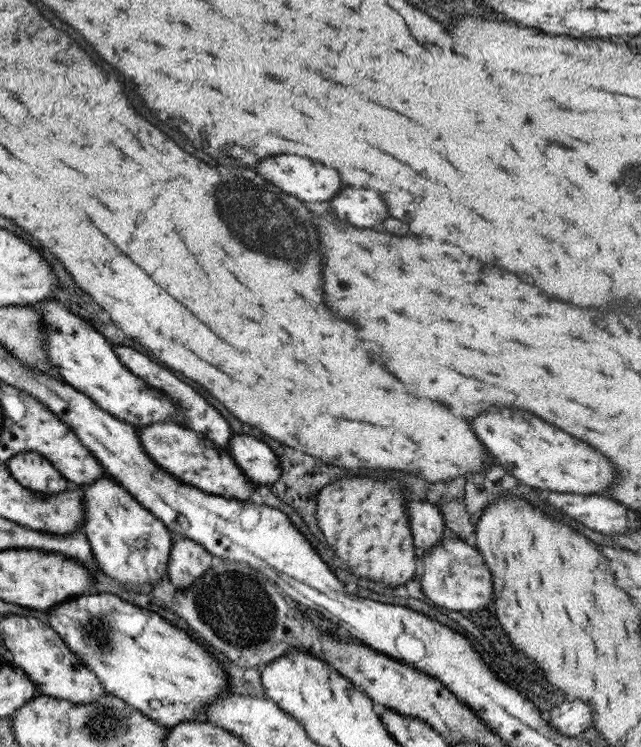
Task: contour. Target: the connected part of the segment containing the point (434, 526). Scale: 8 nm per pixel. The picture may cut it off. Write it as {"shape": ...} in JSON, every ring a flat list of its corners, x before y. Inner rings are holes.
{"shape":[[407,502,405,504,412,544,417,553,427,553,431,546,447,536,443,518,438,507,427,502]]}

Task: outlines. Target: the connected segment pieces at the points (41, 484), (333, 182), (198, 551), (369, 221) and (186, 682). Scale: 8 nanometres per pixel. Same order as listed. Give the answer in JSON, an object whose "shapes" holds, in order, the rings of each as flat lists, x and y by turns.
{"shapes":[[[17,452,5,462,5,466,11,477,31,492,55,496,66,490,66,480,48,460,35,452]],[[279,154,279,156,271,156,271,158,263,158,259,162,255,162,255,172,269,180,273,186,281,188,285,194,291,194,299,200,305,202,323,202,329,200,341,186,337,174,329,168,323,168,319,162,309,160,309,158,301,158,301,156,293,156,293,154]],[[174,537,167,559,167,577,174,590,189,587,203,575,215,559,200,543,185,537]],[[341,188,329,200,329,210,335,218,359,228,375,226,387,216,381,198,375,196,375,192,363,188]],[[91,592,71,597,46,612,49,628,54,630,66,647,99,679,101,687,111,695,125,700,143,712,143,717,163,727,173,727,194,720,203,707,215,697,229,695,229,680,221,664,201,646,197,639,148,609,137,607,110,593]]]}

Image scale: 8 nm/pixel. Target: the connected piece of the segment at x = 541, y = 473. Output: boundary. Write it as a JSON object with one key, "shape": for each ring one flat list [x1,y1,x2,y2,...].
{"shape":[[487,408,473,418,473,432,503,470,519,483,541,491,604,496,617,479,615,466,607,464,603,454,525,410]]}

